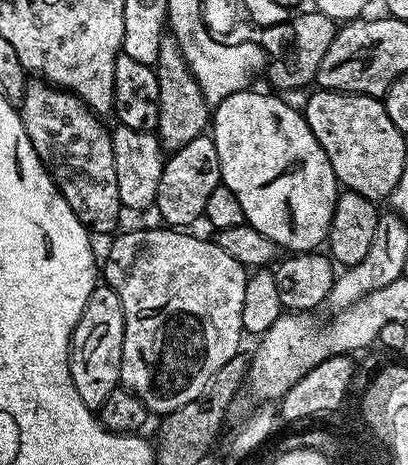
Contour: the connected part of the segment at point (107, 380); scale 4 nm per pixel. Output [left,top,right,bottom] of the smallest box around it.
[69,284,125,408]

